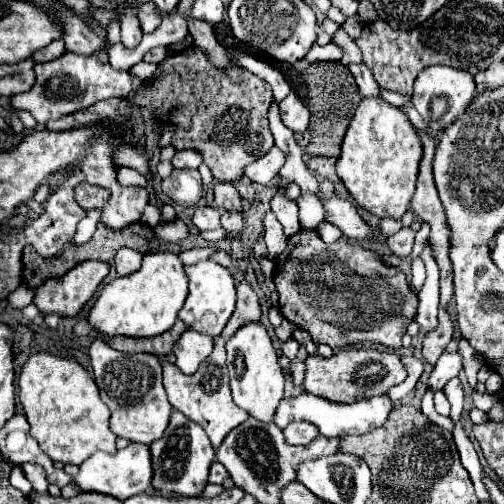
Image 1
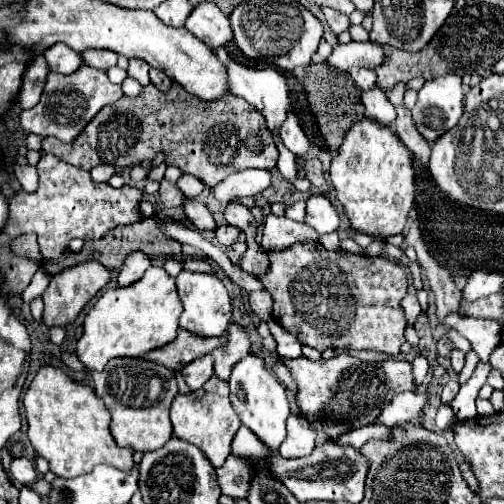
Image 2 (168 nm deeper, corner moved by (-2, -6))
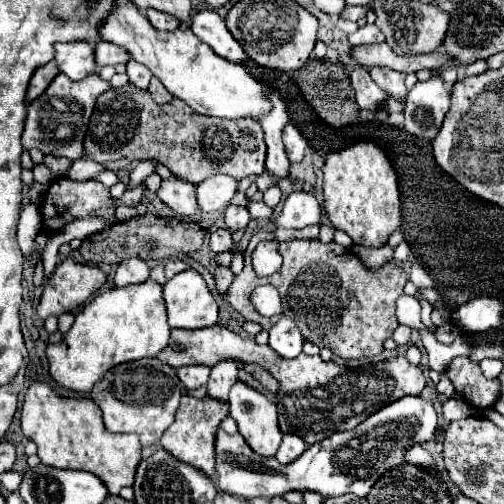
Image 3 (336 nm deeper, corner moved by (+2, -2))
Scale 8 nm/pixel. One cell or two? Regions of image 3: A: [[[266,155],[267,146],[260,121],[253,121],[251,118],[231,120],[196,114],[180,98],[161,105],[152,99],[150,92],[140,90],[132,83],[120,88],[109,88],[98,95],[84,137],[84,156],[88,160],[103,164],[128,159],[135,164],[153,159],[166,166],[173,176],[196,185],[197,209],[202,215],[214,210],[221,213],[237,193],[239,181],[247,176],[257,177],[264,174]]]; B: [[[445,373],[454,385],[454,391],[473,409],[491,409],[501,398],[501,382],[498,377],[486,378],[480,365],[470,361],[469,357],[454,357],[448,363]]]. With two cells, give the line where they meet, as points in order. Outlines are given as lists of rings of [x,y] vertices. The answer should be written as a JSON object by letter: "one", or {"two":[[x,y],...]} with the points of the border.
{"A":{"two":[[238,181],[234,177],[217,173],[194,184]]},"B":"one"}

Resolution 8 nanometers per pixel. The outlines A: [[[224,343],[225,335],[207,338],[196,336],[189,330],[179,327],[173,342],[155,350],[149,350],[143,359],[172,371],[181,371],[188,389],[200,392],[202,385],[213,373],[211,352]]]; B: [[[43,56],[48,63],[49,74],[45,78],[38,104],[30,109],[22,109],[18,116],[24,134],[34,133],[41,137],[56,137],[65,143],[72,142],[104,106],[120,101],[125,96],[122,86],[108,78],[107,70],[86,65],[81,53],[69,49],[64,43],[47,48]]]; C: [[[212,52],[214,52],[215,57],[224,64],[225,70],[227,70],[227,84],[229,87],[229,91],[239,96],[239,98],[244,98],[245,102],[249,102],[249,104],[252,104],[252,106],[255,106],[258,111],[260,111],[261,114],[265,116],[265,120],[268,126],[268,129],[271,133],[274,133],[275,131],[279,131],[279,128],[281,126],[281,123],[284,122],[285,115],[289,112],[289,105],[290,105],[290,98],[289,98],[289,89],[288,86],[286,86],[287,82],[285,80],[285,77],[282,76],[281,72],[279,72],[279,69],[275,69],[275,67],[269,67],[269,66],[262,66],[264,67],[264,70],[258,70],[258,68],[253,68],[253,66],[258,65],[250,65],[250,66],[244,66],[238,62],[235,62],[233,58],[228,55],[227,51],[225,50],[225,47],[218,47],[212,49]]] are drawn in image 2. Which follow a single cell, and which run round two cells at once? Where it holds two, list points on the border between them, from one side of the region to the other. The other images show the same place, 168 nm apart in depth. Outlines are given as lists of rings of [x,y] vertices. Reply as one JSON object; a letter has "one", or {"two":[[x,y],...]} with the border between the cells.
{"A":{"two":[[210,353],[204,353],[188,361],[181,370]]},"B":{"two":[[82,62],[70,73],[49,71]]},"C":"one"}

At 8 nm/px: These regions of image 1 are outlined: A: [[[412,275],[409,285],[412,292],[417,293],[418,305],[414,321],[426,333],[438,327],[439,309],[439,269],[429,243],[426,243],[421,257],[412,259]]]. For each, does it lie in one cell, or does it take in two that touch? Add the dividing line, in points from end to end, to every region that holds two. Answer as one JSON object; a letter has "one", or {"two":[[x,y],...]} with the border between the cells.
{"A":{"two":[[421,257],[425,277],[420,289],[416,292]]}}

